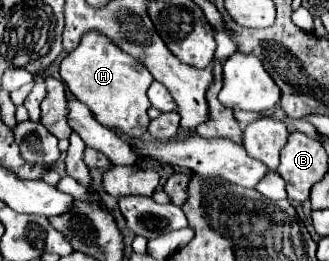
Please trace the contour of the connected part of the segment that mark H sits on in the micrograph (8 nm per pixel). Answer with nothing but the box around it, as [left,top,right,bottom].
[60,31,154,139]

